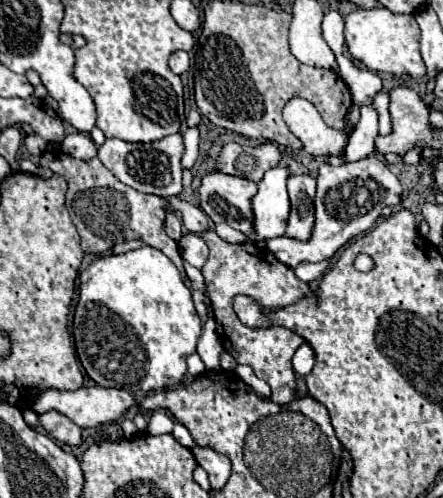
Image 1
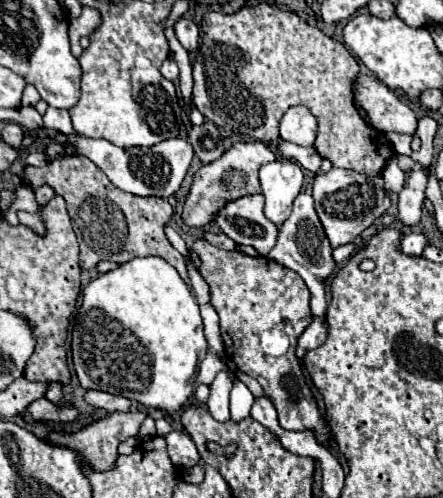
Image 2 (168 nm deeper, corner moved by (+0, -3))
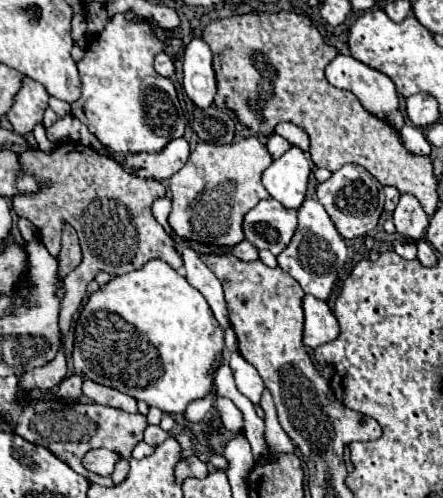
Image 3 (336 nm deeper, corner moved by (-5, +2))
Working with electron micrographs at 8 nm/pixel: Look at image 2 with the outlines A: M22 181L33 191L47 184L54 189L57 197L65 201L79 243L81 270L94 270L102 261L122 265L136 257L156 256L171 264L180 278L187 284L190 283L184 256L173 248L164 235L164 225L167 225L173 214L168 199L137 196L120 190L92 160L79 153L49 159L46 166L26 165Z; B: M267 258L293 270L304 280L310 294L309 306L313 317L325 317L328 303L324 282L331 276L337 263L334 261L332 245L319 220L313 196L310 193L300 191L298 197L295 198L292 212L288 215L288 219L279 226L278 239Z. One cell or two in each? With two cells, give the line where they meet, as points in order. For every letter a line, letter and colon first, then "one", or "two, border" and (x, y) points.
A: one
B: one

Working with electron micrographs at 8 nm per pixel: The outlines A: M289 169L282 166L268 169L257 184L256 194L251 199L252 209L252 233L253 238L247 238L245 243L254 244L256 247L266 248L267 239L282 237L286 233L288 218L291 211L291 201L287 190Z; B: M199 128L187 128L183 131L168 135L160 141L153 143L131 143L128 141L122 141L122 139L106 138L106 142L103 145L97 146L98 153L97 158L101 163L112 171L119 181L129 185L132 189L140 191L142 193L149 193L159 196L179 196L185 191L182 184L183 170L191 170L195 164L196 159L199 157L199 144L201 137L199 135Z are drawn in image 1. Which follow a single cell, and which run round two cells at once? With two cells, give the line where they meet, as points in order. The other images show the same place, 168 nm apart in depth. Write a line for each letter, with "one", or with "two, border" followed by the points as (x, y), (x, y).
A: one
B: two, border (181, 132), (182, 154), (180, 166), (182, 170)

